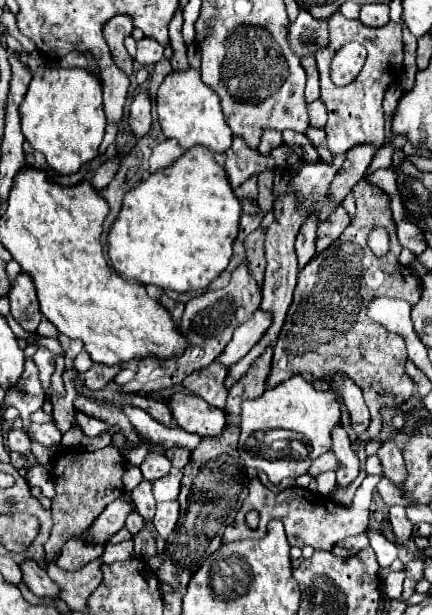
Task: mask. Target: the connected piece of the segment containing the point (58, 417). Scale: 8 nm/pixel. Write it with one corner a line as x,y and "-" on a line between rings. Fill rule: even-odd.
69,368
63,370
63,384
65,384
65,394
53,394
51,396
51,404
53,404
53,424
59,428
59,432
67,432
71,430
75,416
77,416
77,408
75,408
75,400
81,396
75,388
75,380
77,380
77,368

